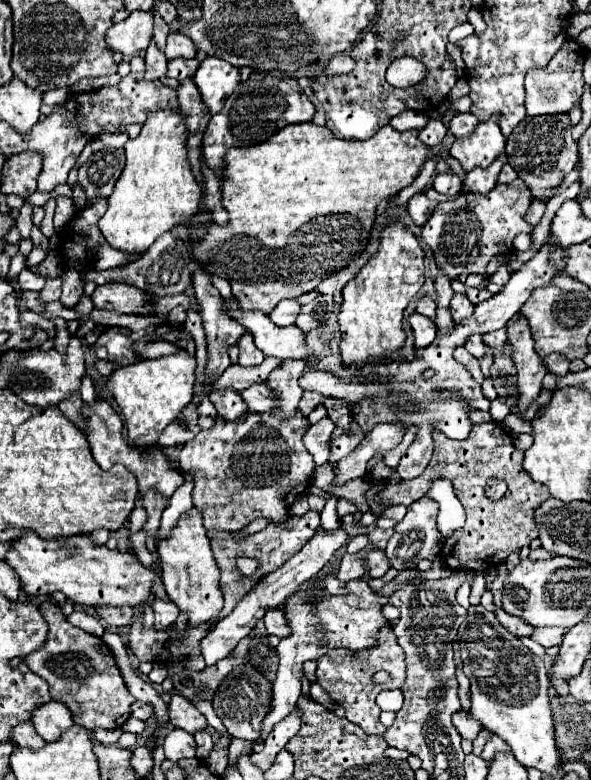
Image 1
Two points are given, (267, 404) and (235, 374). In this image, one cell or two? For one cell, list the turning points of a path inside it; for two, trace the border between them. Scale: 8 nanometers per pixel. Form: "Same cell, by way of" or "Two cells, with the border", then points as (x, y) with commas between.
Two cells, with the border (241, 392), (244, 389), (250, 387), (250, 385), (253, 385), (254, 383), (267, 382)

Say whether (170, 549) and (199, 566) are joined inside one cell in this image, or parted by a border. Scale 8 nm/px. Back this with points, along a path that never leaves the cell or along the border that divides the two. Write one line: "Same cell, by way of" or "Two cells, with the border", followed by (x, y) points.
Same cell, by way of (170, 550), (181, 556)

